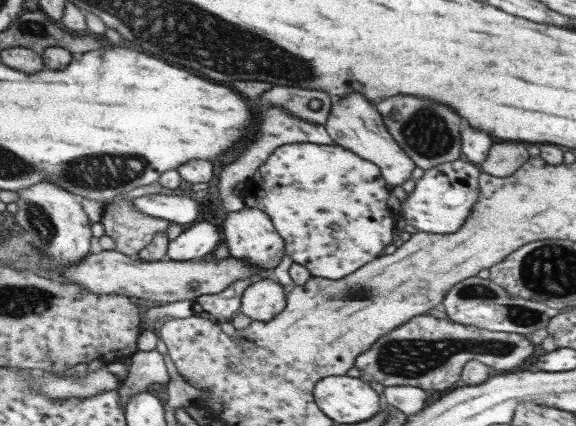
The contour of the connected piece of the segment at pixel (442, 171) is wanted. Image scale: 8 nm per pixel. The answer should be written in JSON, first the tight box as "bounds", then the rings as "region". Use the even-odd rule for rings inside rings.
{"bounds":[400,157,480,234],"region":[[[463,157],[426,169],[424,175],[416,181],[414,191],[407,195],[401,205],[400,211],[406,223],[416,227],[419,232],[451,234],[459,231],[465,219],[471,215],[473,205],[479,201],[480,173],[479,166]]]}

